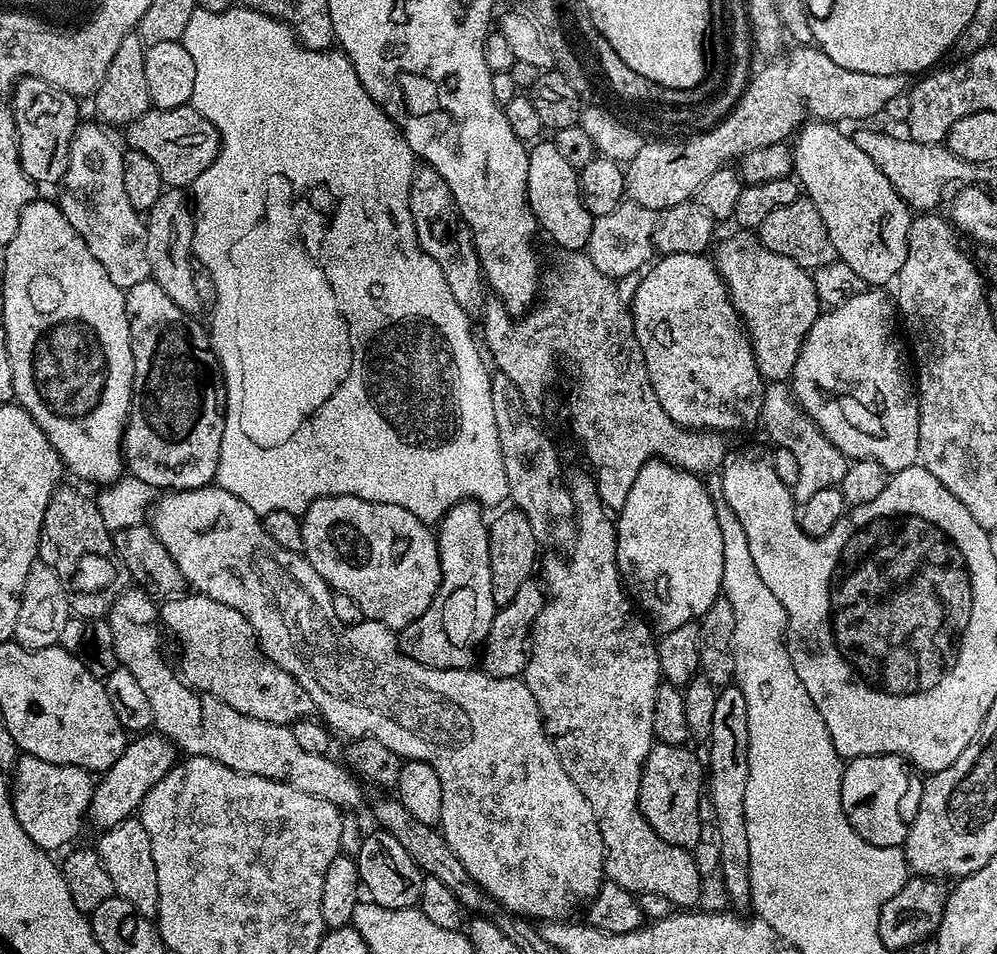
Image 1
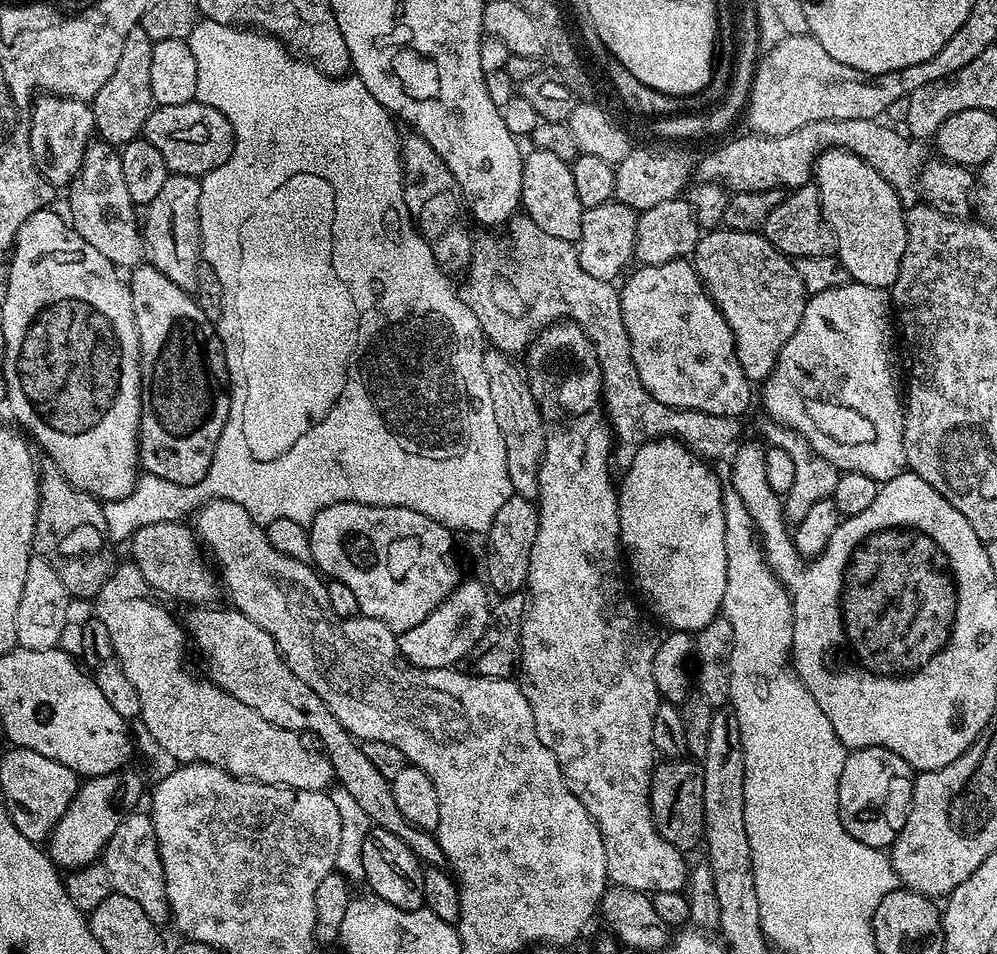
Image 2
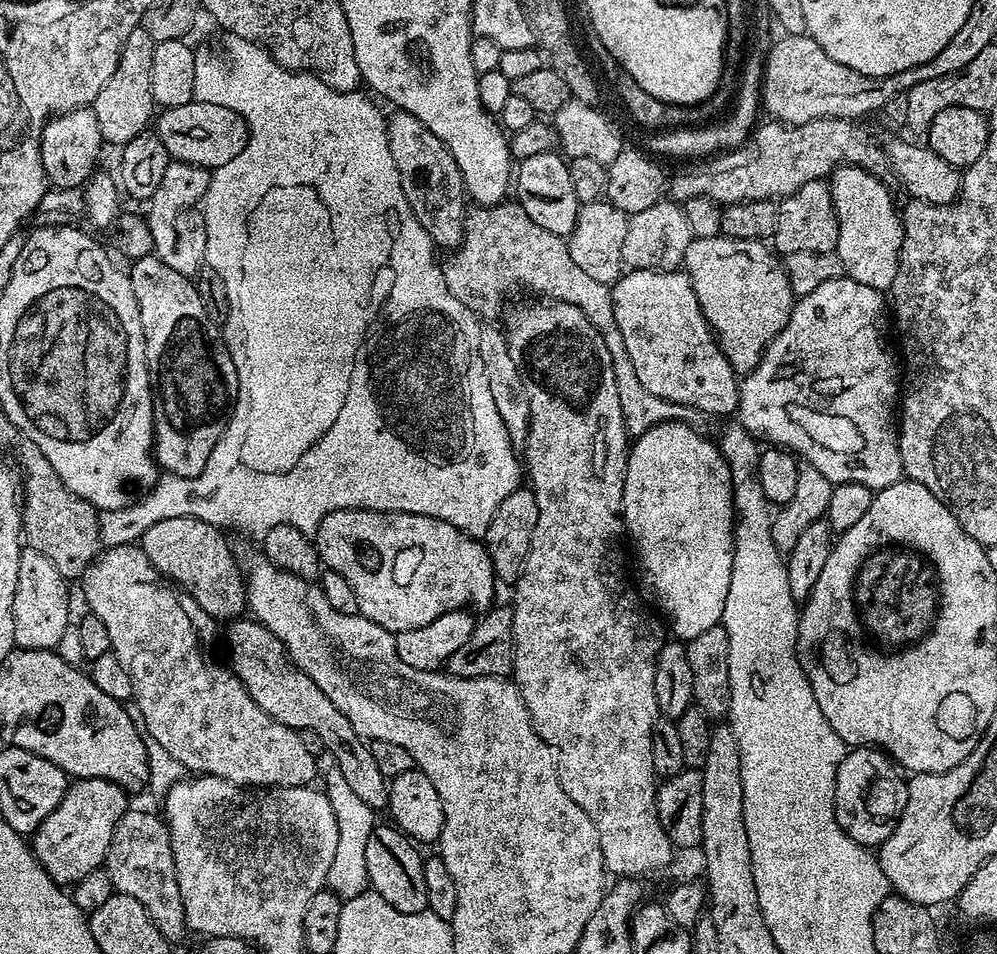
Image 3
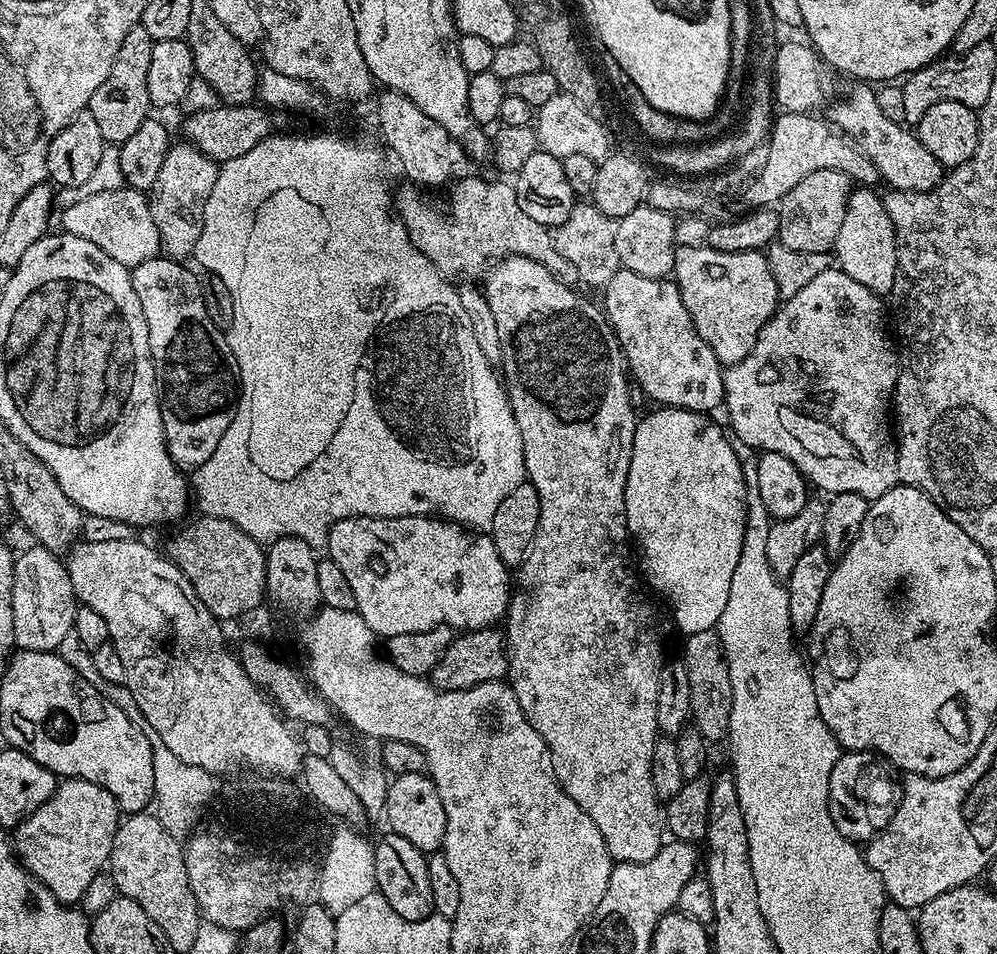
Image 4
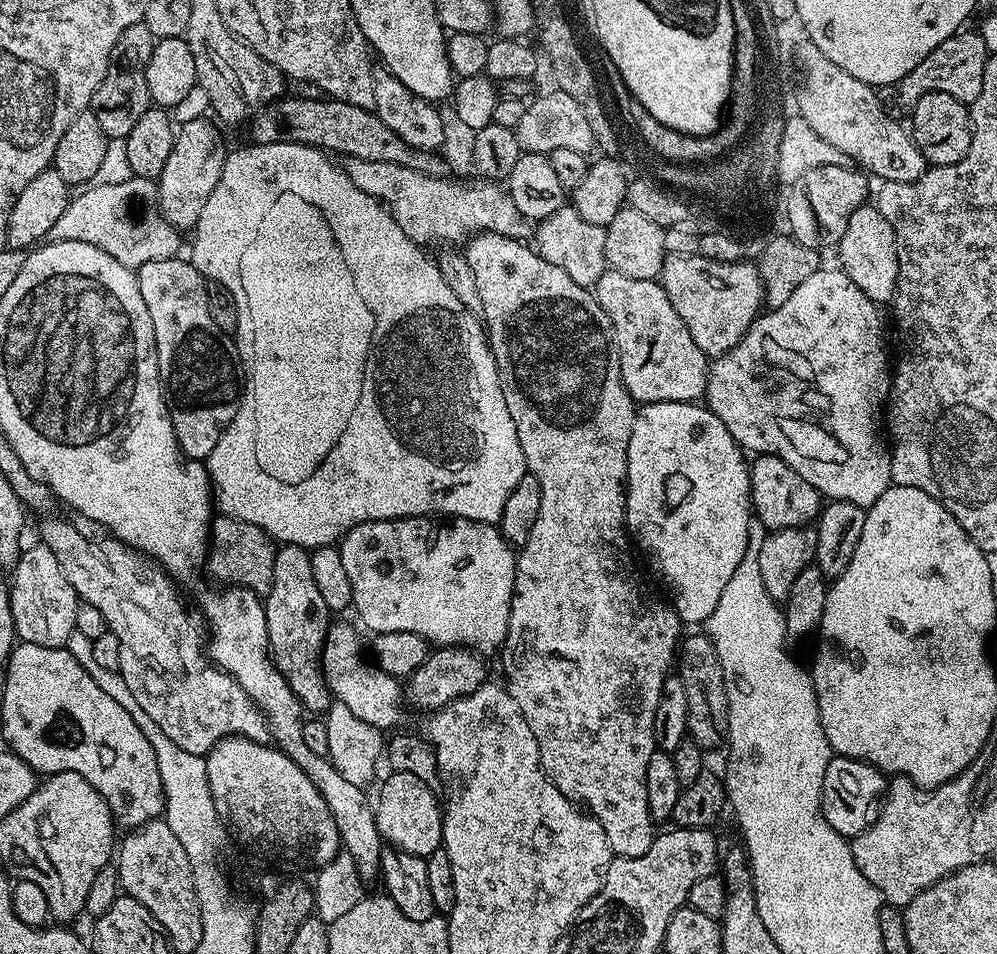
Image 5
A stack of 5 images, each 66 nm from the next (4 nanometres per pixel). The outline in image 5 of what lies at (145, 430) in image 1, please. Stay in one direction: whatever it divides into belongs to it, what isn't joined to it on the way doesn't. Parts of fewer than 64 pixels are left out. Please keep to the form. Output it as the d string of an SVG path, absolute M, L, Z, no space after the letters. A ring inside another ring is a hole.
M173 258L162 262L146 262L146 266L135 269L138 290L142 290L142 302L146 302L146 310L150 310L150 322L154 322L154 342L156 343L156 357L158 358L158 370L160 371L160 386L164 390L164 401L170 414L170 422L174 426L174 434L180 443L181 453L189 460L207 461L208 455L218 446L218 438L226 430L226 426L234 418L234 414L240 405L240 393L242 391L242 369L240 366L240 354L236 351L233 337L229 333L218 330L210 319L210 306L206 306L206 294L208 284L202 273L187 259Z

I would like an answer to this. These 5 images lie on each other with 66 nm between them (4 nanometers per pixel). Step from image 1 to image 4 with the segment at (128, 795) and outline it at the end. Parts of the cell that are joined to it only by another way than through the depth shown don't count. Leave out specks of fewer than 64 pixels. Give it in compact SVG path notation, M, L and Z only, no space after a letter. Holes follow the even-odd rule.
M64 778L57 783L54 794L46 803L29 812L16 825L10 836L10 848L19 864L24 867L25 873L39 887L45 888L57 904L76 906L79 905L82 894L86 894L86 886L90 886L91 880L97 874L105 871L110 850L114 846L116 825L121 819L122 813L114 802L110 790L94 782Z

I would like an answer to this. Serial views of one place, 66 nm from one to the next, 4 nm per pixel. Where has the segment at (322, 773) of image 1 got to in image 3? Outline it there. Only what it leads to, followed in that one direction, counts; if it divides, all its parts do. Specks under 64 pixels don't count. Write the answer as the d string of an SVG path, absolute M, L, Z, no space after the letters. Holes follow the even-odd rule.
M123 544L113 548L104 548L100 555L92 561L92 565L84 571L82 583L84 583L84 600L88 603L87 611L91 615L102 618L102 622L106 625L106 630L110 634L111 651L118 658L118 662L122 662L122 666L126 666L126 674L130 674L134 702L138 706L138 710L142 710L143 731L147 733L151 740L158 742L158 746L162 746L162 750L166 750L166 754L174 757L189 773L226 778L230 782L241 786L302 788L311 785L315 781L312 779L316 776L318 757L310 754L310 750L306 750L306 745L303 744L302 738L295 728L282 726L274 718L270 718L270 714L266 714L266 710L262 710L262 706L258 706L258 702L254 702L254 698L250 698L246 686L242 686L242 682L236 677L231 667L224 665L223 668L218 661L211 660L204 653L204 648L200 643L212 632L212 627L214 627L212 617L208 616L206 610L202 610L202 606L198 606L198 602L194 602L187 592L163 579L160 573L157 572L156 567L150 562L150 558L146 558L146 554L139 546L136 544Z

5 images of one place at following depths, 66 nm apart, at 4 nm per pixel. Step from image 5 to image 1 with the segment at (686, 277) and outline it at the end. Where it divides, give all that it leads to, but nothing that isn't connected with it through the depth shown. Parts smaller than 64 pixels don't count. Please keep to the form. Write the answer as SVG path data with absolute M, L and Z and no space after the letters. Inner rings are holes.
M736 235L740 236L732 236L715 245L716 269L728 287L729 300L748 331L754 362L761 376L768 382L787 381L800 356L806 334L822 311L812 273L807 268L800 268L798 262L774 254L774 250L767 248L755 235Z

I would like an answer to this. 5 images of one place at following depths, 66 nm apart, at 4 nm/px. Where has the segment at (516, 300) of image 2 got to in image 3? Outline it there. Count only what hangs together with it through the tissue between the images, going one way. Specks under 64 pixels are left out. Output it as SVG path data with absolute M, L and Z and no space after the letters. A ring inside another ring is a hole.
M518 202L508 203L476 206L473 207L473 212L471 209L465 215L464 241L449 255L452 257L446 262L443 261L442 264L444 281L450 294L454 294L454 298L458 298L458 302L462 302L462 306L466 306L480 318L498 315L500 312L500 288L506 287L507 284L516 284L519 280L524 284L529 284L534 291L541 292L544 295L541 297L547 298L549 301L578 306L582 310L582 314L586 314L586 318L590 318L590 322L603 334L606 350L610 350L612 355L614 378L618 382L618 402L622 402L622 414L628 427L629 437L638 437L656 424L667 420L680 420L683 424L691 424L693 428L703 429L705 427L704 420L706 420L705 413L699 412L697 408L687 408L681 404L658 398L654 394L650 394L650 390L646 390L646 386L642 386L642 382L638 382L638 374L626 354L626 342L622 342L622 330L618 330L614 322L611 287L590 278L590 274L584 273L578 267L578 262L574 262L574 258L570 258L570 250L565 237L550 234L550 230L542 230L542 226L538 226L538 222L532 221L530 214L526 214L526 210L522 210L522 206Z

